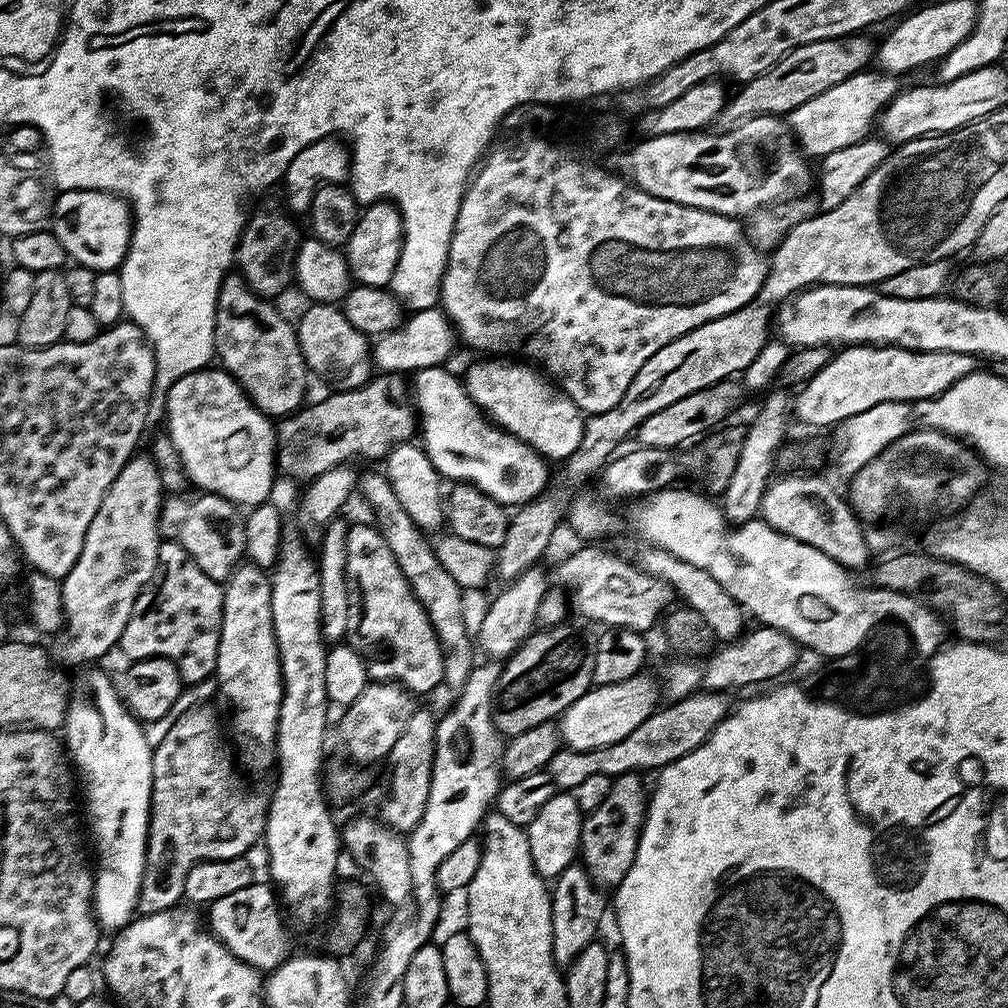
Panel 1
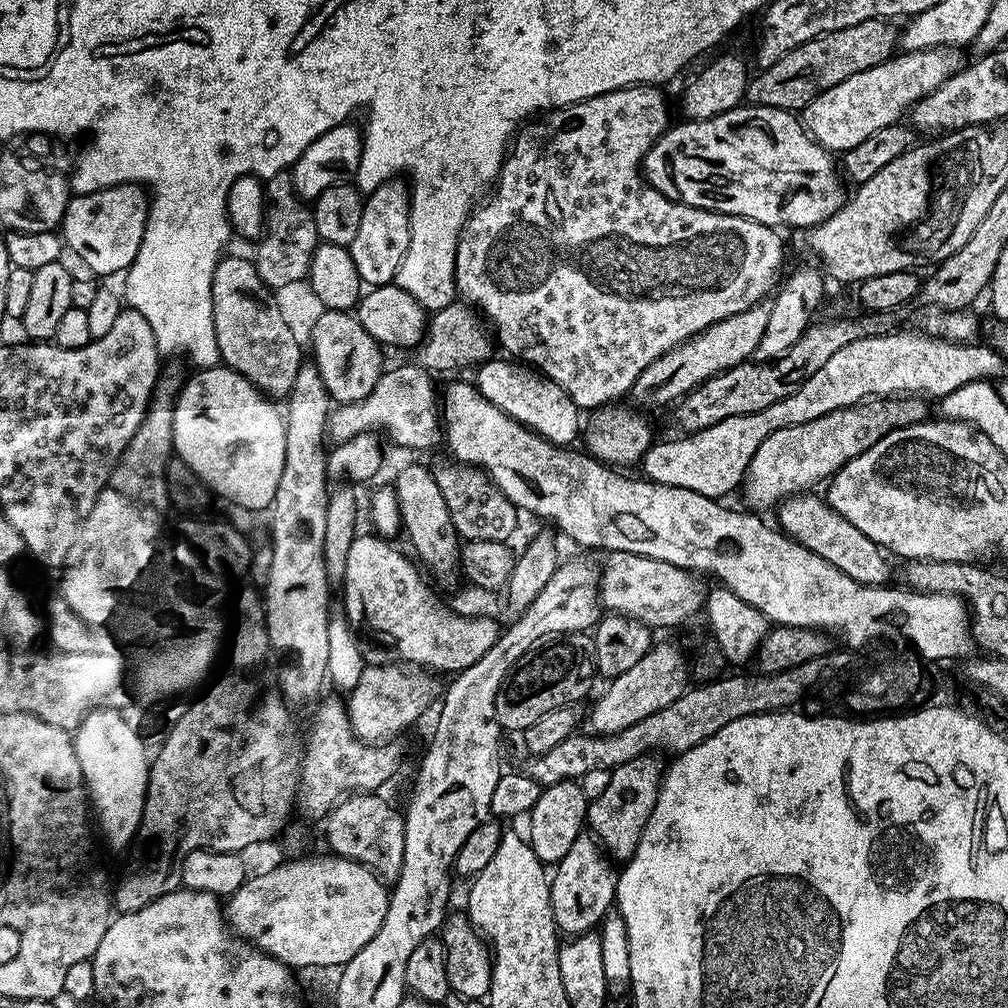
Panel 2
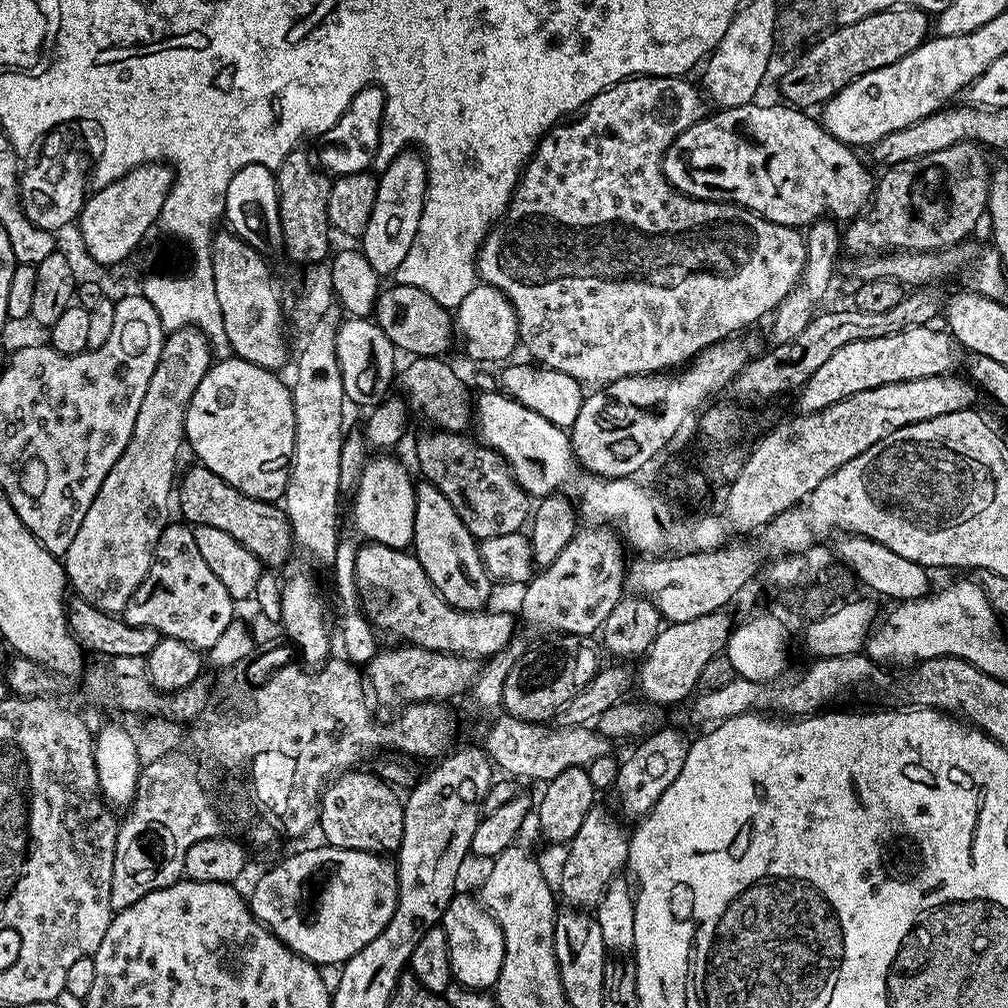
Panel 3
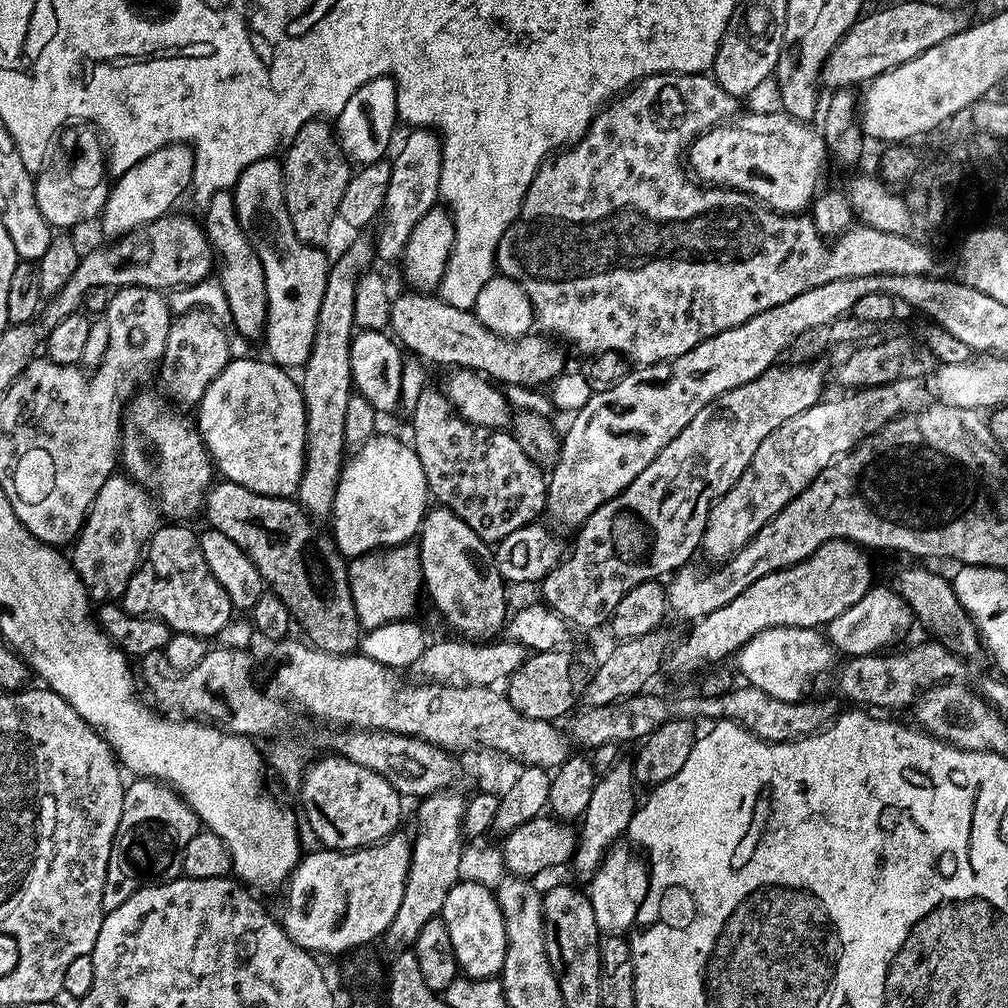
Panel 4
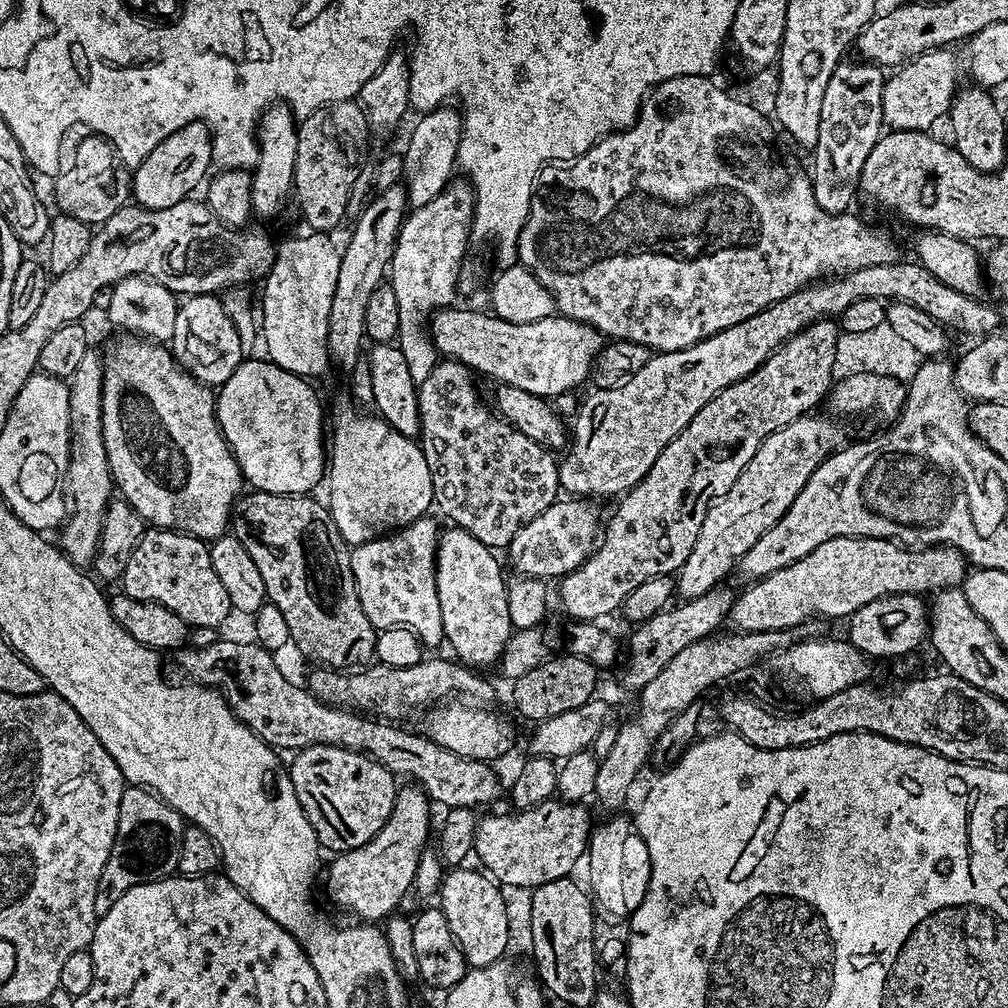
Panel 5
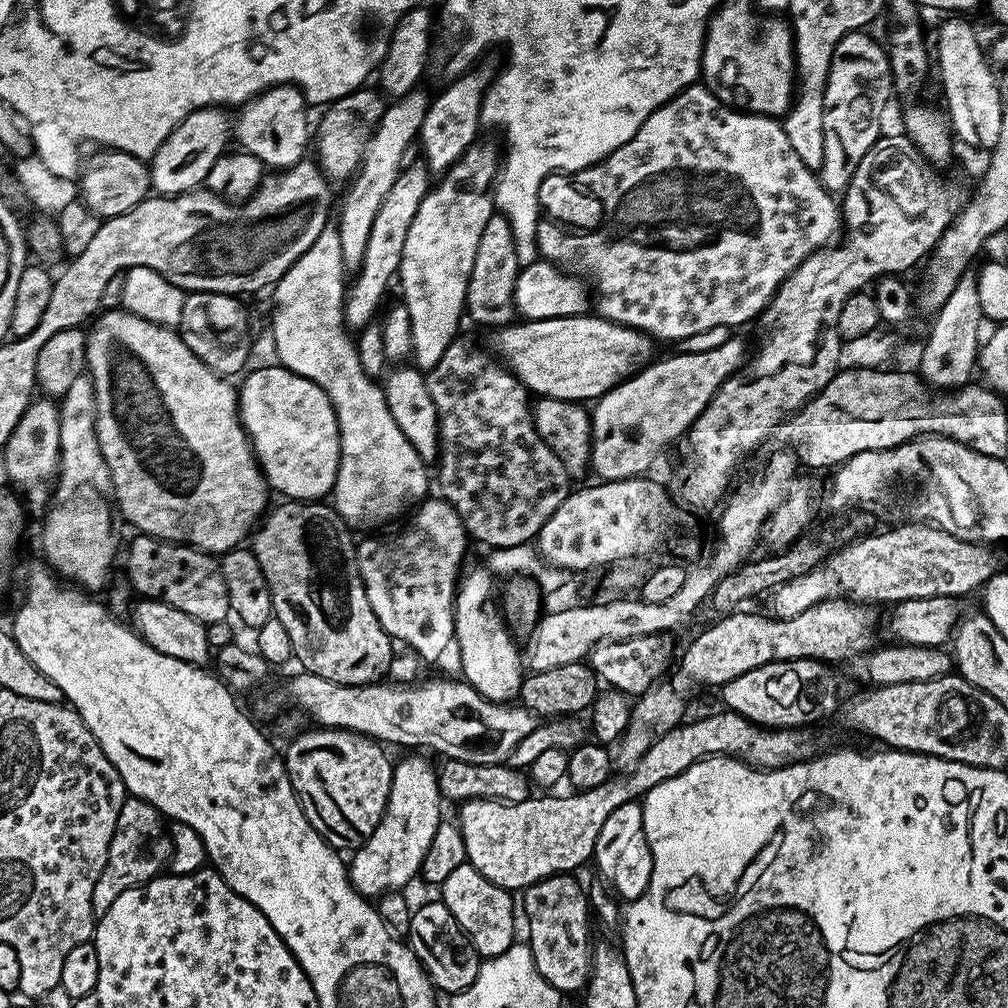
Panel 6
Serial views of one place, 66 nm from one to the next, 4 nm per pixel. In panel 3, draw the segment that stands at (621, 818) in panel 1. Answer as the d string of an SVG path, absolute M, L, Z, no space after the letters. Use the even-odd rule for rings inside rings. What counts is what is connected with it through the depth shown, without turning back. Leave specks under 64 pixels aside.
M663 726L655 732L649 732L636 744L637 748L628 757L620 760L614 795L616 804L620 807L619 815L625 821L628 819L636 822L647 816L658 798L666 794L666 786L670 786L670 782L674 782L674 778L682 774L682 766L686 766L689 737L684 737L680 732L671 732L669 728Z

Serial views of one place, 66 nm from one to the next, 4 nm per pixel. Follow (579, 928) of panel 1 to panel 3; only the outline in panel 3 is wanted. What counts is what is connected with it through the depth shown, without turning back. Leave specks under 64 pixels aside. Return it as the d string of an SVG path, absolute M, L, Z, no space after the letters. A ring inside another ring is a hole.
M594 806L590 810L590 814L586 814L582 826L578 830L578 834L574 834L574 838L569 840L566 845L568 853L564 856L564 865L560 868L560 888L558 884L558 896L561 901L564 900L569 909L572 910L592 910L595 909L600 899L604 896L604 892L617 879L616 876L620 871L625 871L630 855L630 836L620 829L621 821L615 815L611 816L606 809L601 806Z

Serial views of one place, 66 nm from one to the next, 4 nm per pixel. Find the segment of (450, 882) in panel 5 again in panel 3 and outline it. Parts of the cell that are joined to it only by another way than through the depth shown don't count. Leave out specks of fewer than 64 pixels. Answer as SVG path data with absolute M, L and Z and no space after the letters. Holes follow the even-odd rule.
M456 894L446 906L442 927L446 946L450 946L450 970L459 987L473 992L495 989L498 974L502 974L504 939L498 922L472 894Z

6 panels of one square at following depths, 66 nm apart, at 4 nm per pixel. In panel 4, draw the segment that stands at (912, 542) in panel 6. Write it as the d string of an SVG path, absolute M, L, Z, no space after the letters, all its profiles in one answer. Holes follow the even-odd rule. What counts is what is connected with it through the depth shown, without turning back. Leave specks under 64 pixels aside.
M831 540L802 562L758 578L758 582L754 582L754 586L746 586L734 602L714 610L714 614L706 614L689 627L692 629L688 637L681 644L679 641L667 657L667 671L684 672L699 664L719 665L726 661L724 659L728 655L729 659L739 652L750 638L754 638L754 634L762 634L762 630L767 628L827 626L831 620L838 618L838 614L842 614L842 610L850 610L850 606L854 606L854 602L858 602L858 598L874 586L872 564L867 555L867 551L861 550L851 540Z

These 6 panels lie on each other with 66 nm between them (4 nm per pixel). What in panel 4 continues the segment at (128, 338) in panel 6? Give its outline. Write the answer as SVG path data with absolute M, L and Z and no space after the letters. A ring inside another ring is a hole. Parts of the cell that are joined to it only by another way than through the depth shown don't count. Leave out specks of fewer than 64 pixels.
M159 391L157 392L140 392L136 397L133 395L127 401L120 426L118 460L123 471L131 479L146 489L154 489L158 507L169 521L188 522L191 521L191 516L196 516L199 512L201 515L202 509L205 507L206 497L214 484L214 479L212 480L214 463L209 455L207 445L204 444L203 437L200 436L200 429L197 425L191 419L188 421L182 413L175 412L167 404L169 401Z

